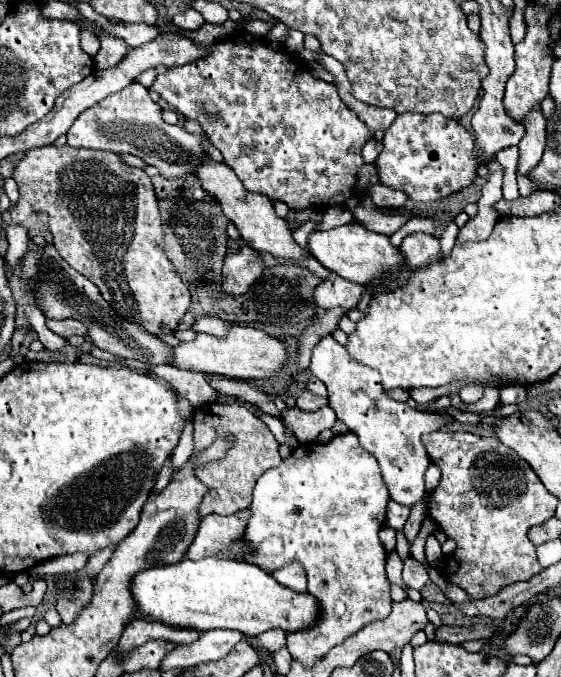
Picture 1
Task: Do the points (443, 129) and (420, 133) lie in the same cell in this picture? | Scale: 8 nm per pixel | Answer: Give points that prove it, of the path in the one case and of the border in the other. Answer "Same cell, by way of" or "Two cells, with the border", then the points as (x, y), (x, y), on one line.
Same cell, by way of (426, 126)

